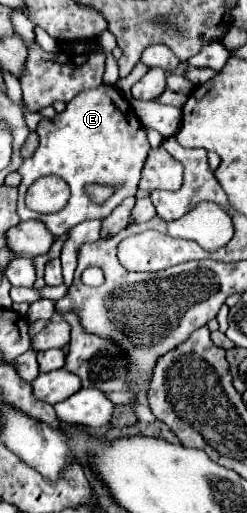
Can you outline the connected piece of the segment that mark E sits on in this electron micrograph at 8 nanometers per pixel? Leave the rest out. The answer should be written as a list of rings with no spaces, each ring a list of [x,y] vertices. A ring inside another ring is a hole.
[[[104,83],[92,89],[84,89],[66,105],[64,113],[38,125],[36,133],[40,137],[40,145],[36,153],[30,159],[24,159],[22,167],[18,169],[18,173],[22,175],[22,183],[18,187],[18,215],[22,221],[38,219],[48,225],[54,237],[58,237],[86,219],[104,219],[126,197],[136,195],[140,171],[150,145],[140,119],[116,91],[118,89],[114,85]],[[48,175],[56,175],[68,183],[70,199],[60,213],[40,215],[26,207],[24,197],[28,187],[36,179]],[[86,185],[112,185],[114,193],[104,203],[94,203],[86,193]]]

